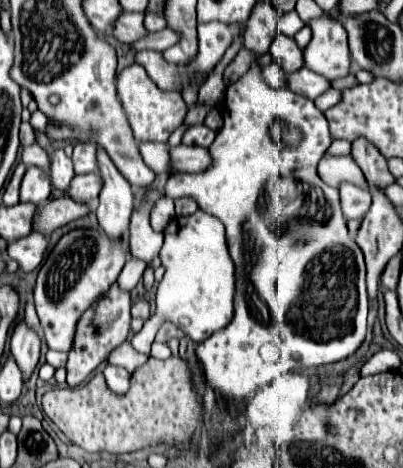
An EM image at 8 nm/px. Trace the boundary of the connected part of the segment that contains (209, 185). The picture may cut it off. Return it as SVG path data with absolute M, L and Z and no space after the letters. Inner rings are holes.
M251 65L251 69L225 91L223 127L217 131L217 137L209 147L213 155L213 167L197 175L171 173L165 185L167 197L195 197L199 209L219 217L227 229L227 245L231 259L235 261L237 277L235 317L227 329L199 343L197 357L203 365L203 373L209 385L213 385L215 391L219 391L219 395L229 403L237 403L249 397L263 383L269 383L277 375L289 373L295 367L307 369L343 361L355 355L365 341L367 289L363 253L347 235L339 191L325 185L317 175L317 161L325 155L331 141L329 123L323 111L315 107L315 103L299 97L297 93L291 93L289 89L271 89L265 79L259 77L255 65ZM275 119L287 127L299 129L299 145L287 145L285 141L275 145L271 139L271 125ZM298 185L301 211L287 223L285 229L283 203L288 203L288 193L295 193Z

